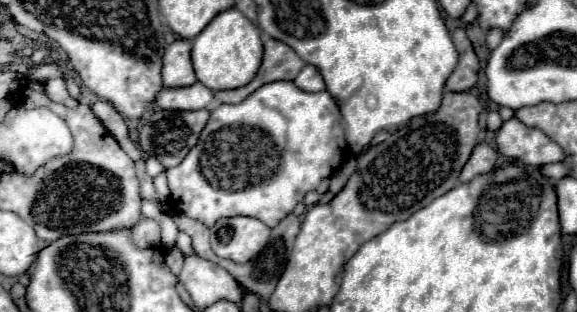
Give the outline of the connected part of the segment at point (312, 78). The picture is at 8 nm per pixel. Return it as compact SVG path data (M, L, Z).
M305 65L303 71L299 71L299 75L295 77L295 85L301 87L303 91L323 91L325 89L325 81L315 65Z

